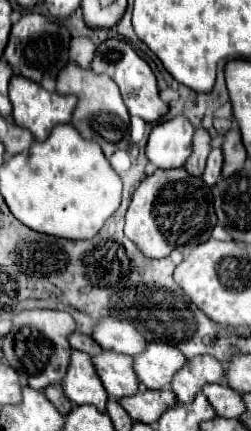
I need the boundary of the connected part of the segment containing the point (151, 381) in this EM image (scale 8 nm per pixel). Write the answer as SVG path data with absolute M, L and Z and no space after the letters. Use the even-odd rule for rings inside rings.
M148 343L146 349L134 357L134 373L146 389L168 389L172 375L176 373L176 369L180 369L180 365L184 365L184 361L186 359L178 349L172 349L164 343Z

